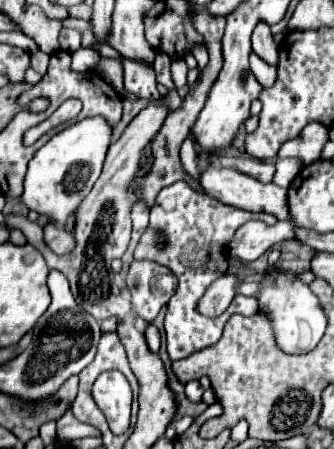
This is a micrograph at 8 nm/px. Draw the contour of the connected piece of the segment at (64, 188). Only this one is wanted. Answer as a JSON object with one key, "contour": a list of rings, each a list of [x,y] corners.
{"contour":[[[85,118],[75,122],[73,126],[55,134],[29,162],[29,170],[25,176],[25,190],[21,194],[21,202],[41,214],[47,216],[59,228],[65,228],[69,216],[75,214],[79,204],[91,192],[95,180],[101,174],[101,166],[111,142],[111,126],[105,118]]]}

